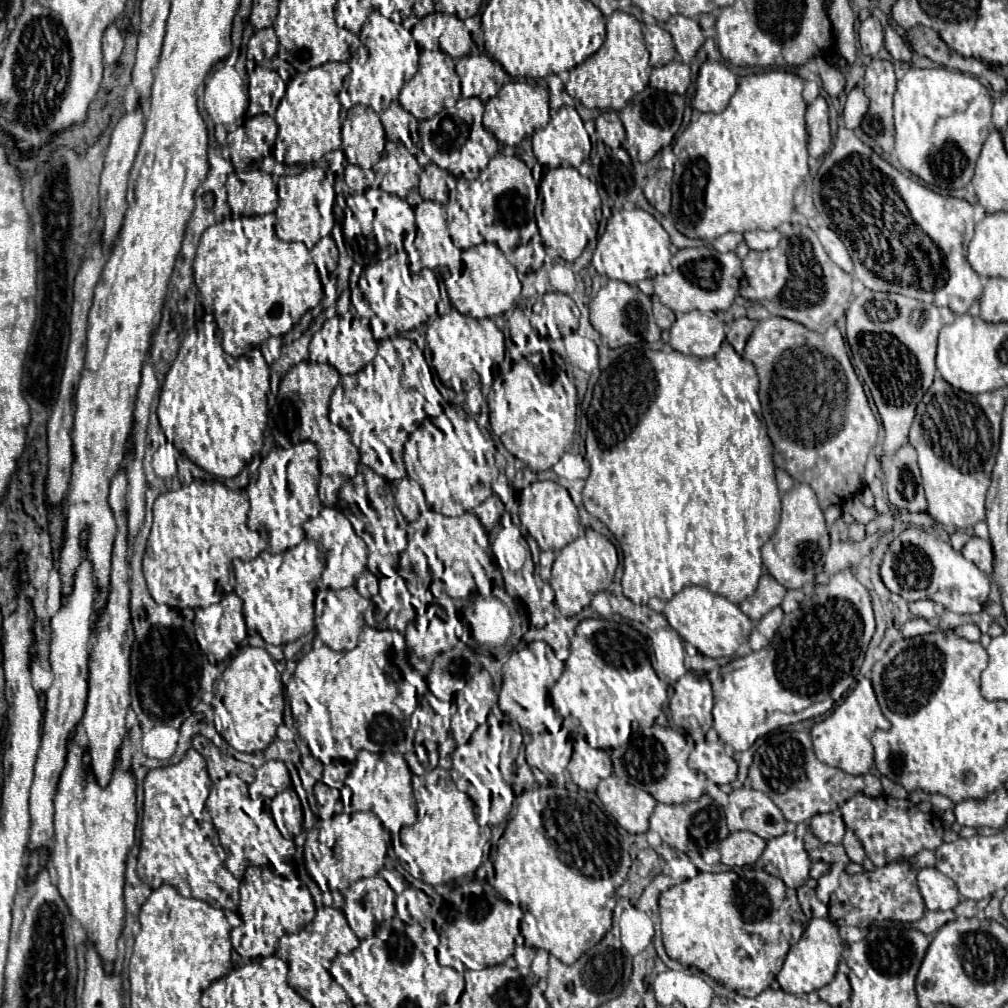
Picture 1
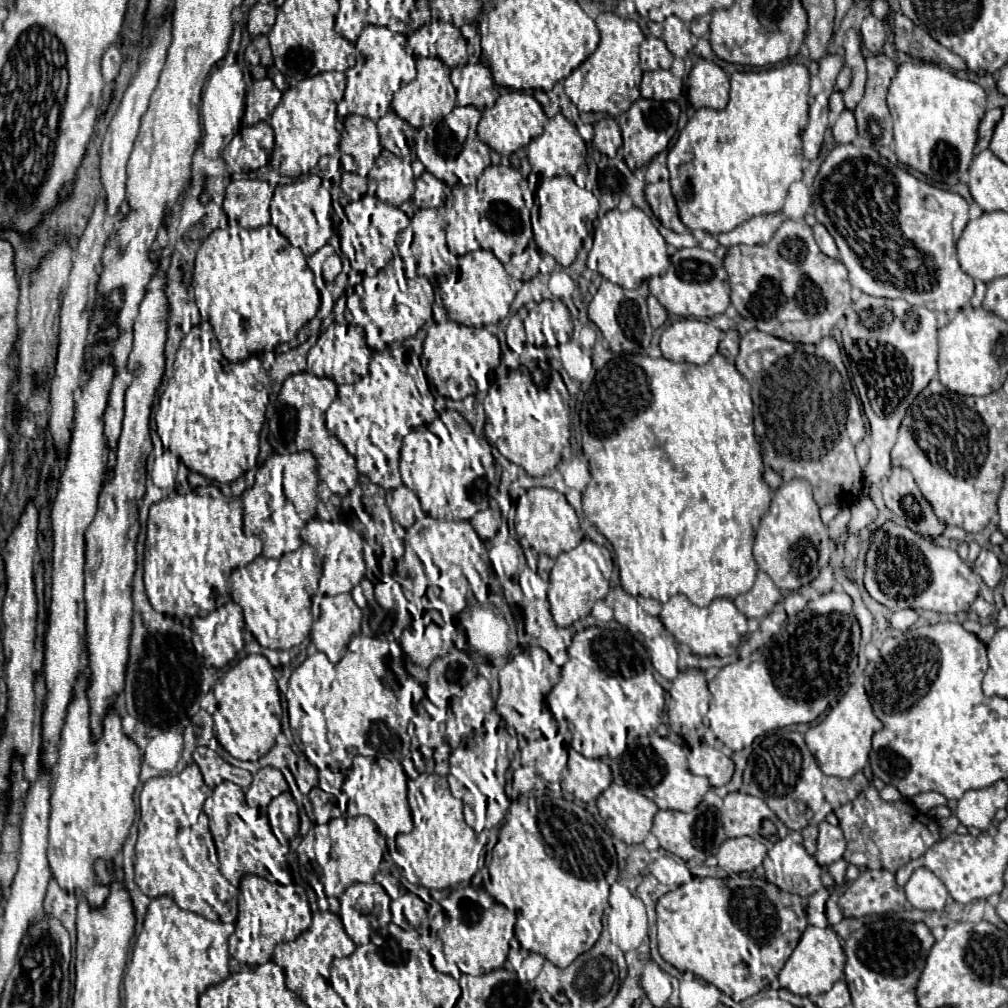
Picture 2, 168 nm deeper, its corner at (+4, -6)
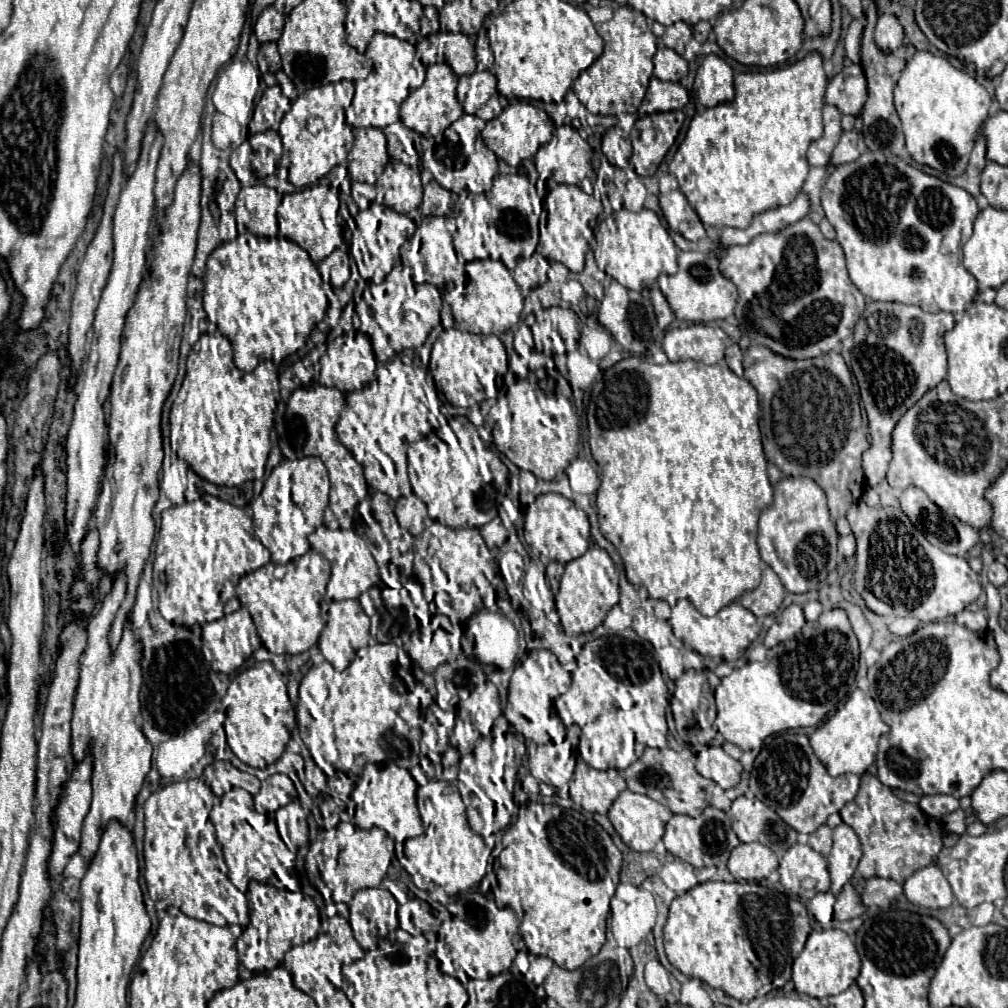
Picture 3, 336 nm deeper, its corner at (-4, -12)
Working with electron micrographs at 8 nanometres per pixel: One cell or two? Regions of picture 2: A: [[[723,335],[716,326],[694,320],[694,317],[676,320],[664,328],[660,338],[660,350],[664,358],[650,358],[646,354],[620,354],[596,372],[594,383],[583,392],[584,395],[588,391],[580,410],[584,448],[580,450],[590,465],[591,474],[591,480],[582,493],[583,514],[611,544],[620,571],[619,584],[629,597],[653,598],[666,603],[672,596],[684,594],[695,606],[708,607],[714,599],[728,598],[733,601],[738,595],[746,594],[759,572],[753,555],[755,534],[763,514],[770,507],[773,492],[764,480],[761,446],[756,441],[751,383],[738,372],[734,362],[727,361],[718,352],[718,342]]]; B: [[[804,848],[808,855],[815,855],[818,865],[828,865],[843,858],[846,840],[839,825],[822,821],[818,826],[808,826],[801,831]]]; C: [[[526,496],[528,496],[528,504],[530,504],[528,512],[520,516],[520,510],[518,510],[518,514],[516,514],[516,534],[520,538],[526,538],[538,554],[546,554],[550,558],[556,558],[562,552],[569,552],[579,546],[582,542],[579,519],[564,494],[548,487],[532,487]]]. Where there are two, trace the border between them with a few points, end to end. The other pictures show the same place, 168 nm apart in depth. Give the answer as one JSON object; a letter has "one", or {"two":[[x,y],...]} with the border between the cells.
{"A":{"two":[[717,351],[703,364],[673,361],[667,357],[664,358]]},"B":{"two":[[817,826],[816,840],[815,854]]},"C":"one"}

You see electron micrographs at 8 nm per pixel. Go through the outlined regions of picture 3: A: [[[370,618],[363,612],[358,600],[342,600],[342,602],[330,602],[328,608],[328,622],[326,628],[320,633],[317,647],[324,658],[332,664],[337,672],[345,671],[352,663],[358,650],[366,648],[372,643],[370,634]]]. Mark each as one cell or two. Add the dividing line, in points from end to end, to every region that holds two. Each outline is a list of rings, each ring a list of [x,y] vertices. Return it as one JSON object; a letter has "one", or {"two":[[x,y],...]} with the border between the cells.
{"A":"one"}

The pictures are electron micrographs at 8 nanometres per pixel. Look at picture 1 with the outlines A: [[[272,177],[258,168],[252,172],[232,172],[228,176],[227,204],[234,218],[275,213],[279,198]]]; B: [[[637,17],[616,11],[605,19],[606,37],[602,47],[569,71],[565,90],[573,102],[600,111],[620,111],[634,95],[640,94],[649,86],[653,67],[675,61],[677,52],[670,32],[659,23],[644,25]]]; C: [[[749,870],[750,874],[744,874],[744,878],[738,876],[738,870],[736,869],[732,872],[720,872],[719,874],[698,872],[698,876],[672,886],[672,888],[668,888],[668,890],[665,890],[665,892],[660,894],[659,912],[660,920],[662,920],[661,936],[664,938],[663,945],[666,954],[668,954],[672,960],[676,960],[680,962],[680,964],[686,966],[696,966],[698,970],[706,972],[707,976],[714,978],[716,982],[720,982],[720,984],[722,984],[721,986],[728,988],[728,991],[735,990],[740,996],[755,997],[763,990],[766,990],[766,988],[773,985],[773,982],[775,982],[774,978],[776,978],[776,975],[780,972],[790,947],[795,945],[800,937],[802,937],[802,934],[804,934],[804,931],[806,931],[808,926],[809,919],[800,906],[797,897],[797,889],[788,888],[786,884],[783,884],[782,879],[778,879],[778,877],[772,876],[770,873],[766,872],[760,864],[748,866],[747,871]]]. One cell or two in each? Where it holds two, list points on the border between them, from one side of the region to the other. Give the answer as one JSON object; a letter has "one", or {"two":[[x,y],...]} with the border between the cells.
{"A":"one","B":{"two":[[643,24],[644,45],[648,55],[648,63],[652,67]]},"C":"one"}

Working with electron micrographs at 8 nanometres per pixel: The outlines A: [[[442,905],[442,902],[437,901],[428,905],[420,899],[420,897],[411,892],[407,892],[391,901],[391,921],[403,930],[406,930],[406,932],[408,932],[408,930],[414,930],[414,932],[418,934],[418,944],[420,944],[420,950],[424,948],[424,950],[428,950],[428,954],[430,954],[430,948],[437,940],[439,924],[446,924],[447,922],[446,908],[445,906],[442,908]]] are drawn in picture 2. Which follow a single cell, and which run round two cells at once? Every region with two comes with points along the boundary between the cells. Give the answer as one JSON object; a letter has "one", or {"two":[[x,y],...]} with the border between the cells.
{"A":"one"}

